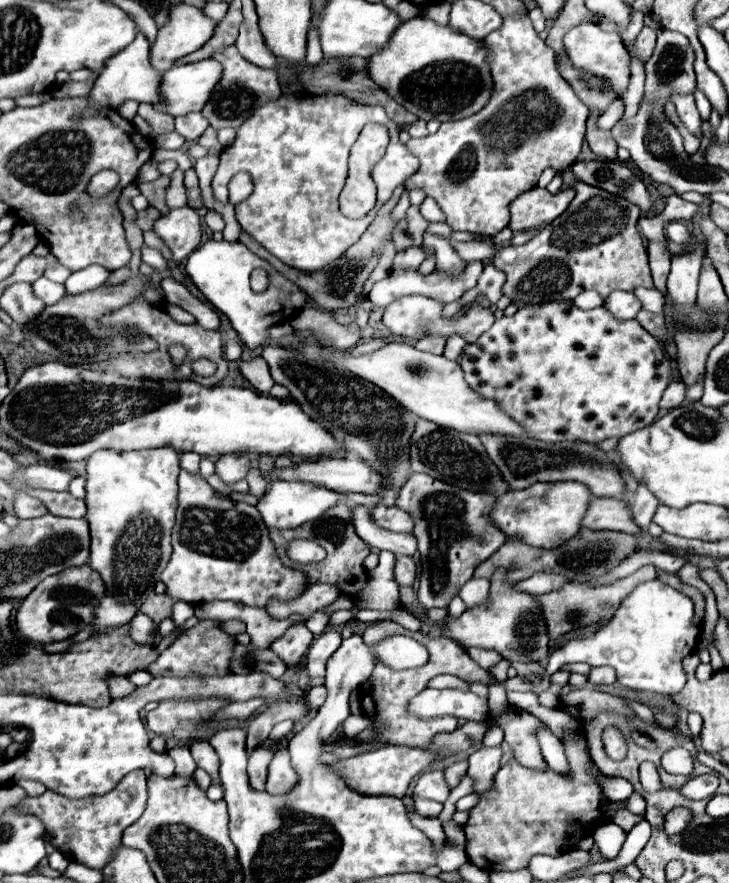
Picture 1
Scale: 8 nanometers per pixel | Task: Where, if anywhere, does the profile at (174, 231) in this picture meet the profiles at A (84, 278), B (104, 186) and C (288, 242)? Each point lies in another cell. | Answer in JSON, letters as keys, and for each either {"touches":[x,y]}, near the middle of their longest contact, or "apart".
{"A":"apart","B":"apart","C":"apart"}

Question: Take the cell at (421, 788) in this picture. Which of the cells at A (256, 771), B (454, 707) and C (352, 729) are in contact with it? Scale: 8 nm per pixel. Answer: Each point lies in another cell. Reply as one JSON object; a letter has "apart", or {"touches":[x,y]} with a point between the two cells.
{"A":"apart","B":"apart","C":"apart"}

